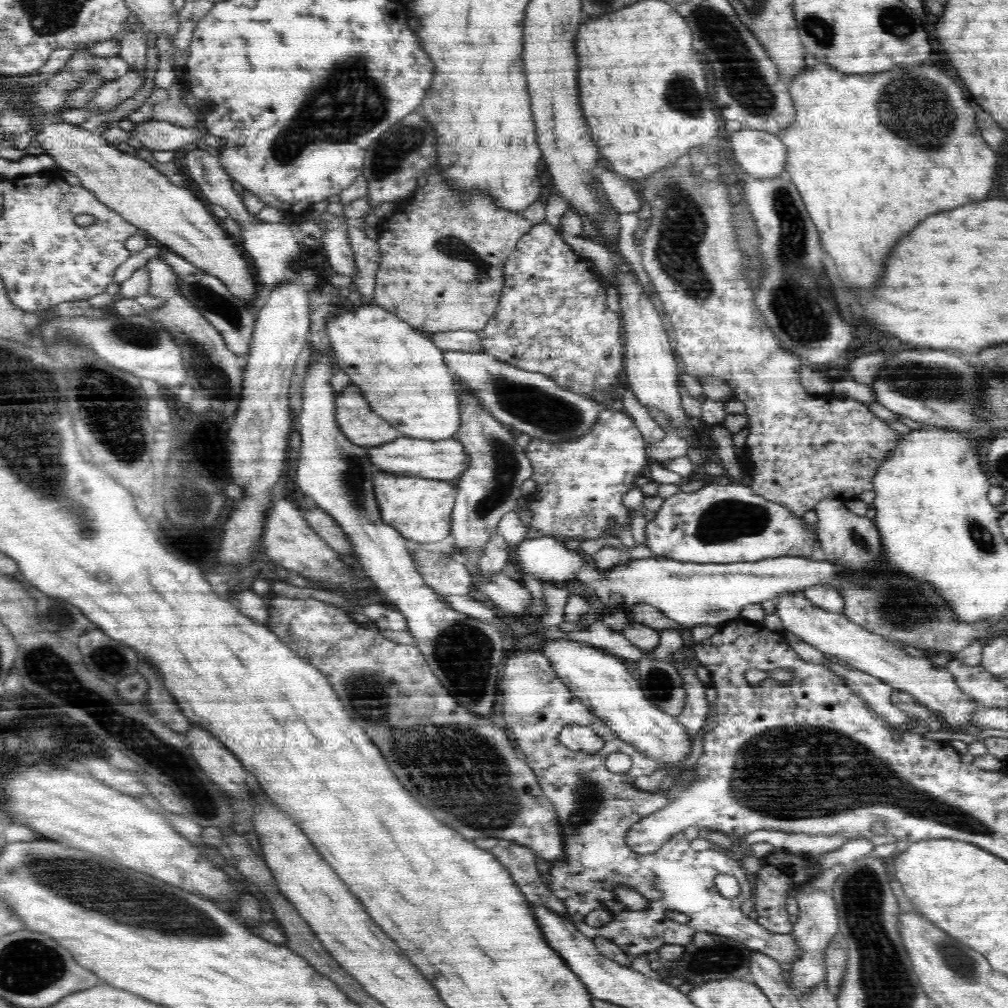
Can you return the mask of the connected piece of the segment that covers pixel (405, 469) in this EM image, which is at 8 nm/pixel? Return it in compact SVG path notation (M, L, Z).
M398 438L386 442L378 448L370 448L370 462L386 473L396 475L414 475L430 480L452 480L466 472L466 451L457 438L448 440L420 440L419 438Z

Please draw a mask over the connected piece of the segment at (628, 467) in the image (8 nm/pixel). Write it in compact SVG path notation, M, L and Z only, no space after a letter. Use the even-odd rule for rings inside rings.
M605 410L582 438L560 444L532 438L529 443L525 453L531 462L534 471L531 477L538 484L538 490L528 500L534 520L528 526L526 539L551 536L560 544L570 538L586 542L590 538L608 536L606 530L612 522L630 524L630 512L622 504L622 496L632 490L636 476L650 464L646 442L632 417L622 411Z

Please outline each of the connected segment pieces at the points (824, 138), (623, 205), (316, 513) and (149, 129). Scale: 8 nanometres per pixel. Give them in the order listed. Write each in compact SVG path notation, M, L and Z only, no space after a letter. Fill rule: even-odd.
M818 64L814 70L800 72L792 78L789 93L794 103L794 121L791 121L778 136L787 148L785 171L791 176L798 192L802 192L802 200L810 212L810 220L818 226L822 248L828 256L838 264L838 276L846 284L846 288L874 288L874 280L882 276L882 260L886 260L886 252L898 244L898 240L910 234L930 212L946 212L950 208L958 208L958 204L970 204L970 200L986 200L992 192L994 172L996 172L996 156L982 140L980 128L976 124L976 112L972 104L966 100L962 88L942 74L936 66L916 66L916 68L898 68L884 74L864 74L864 76L846 76L836 72L828 64Z
M612 169L598 171L602 190L606 192L610 204L622 214L637 213L641 208L641 200L638 197L635 185L625 176L619 175Z
M314 505L312 509L304 511L304 516L310 528L314 529L314 532L317 532L318 536L322 537L322 540L325 540L334 551L353 556L347 536L335 520L328 517L321 508Z
M157 120L144 121L143 123L134 124L132 130L143 146L149 151L154 150L172 150L176 151L190 144L197 143L198 140L211 142L208 132L198 127L180 127L174 126L169 122L158 122Z

